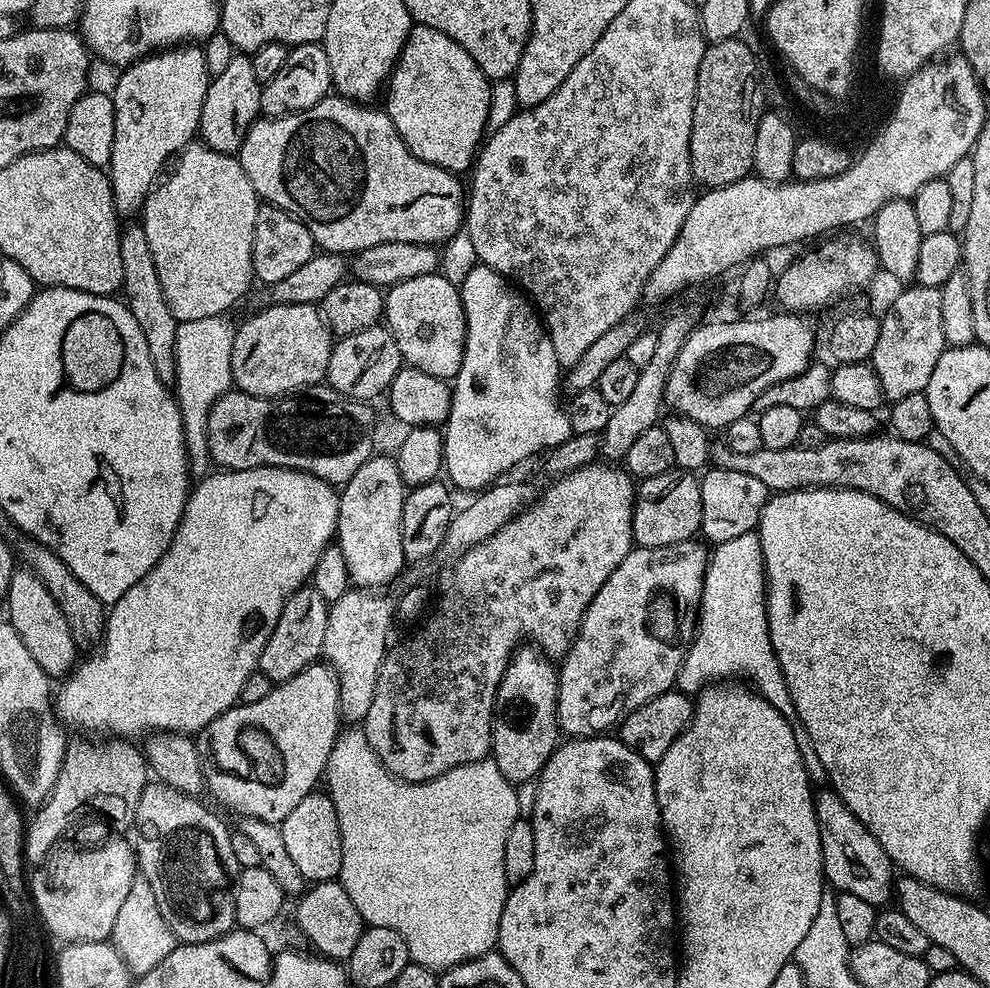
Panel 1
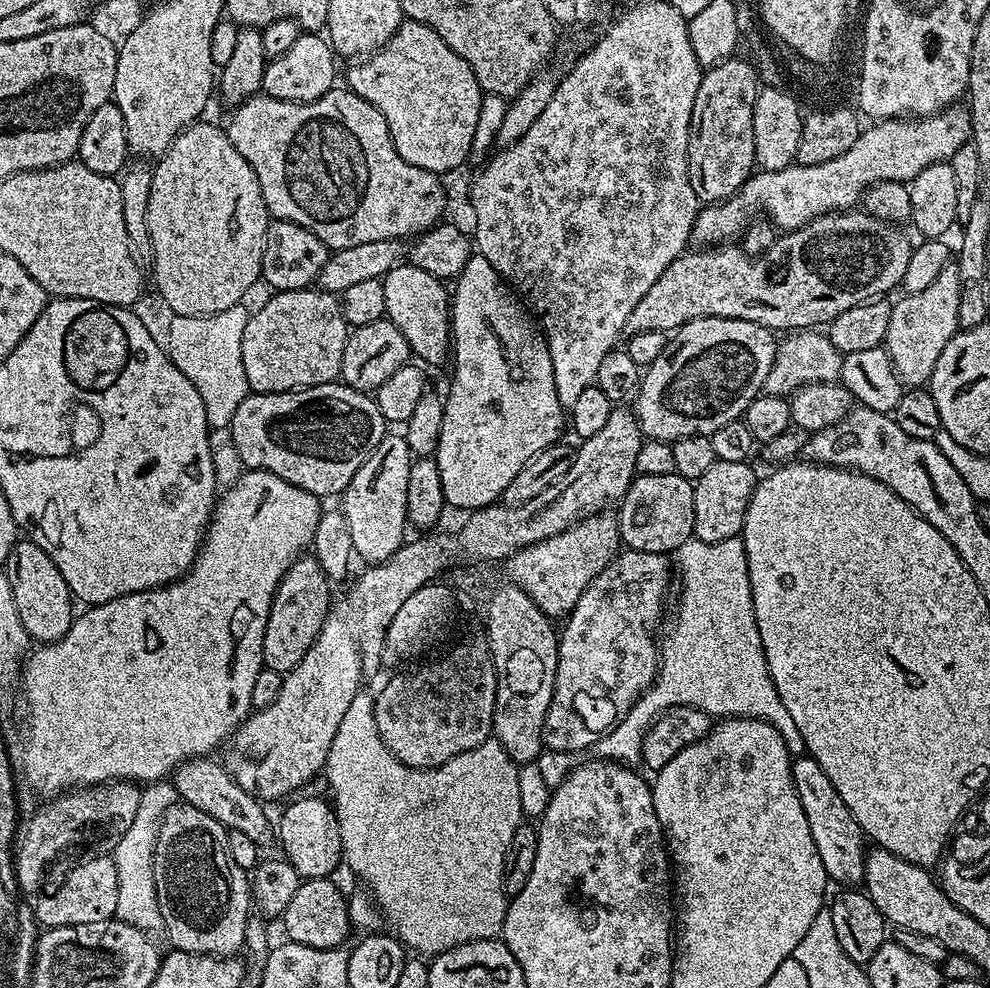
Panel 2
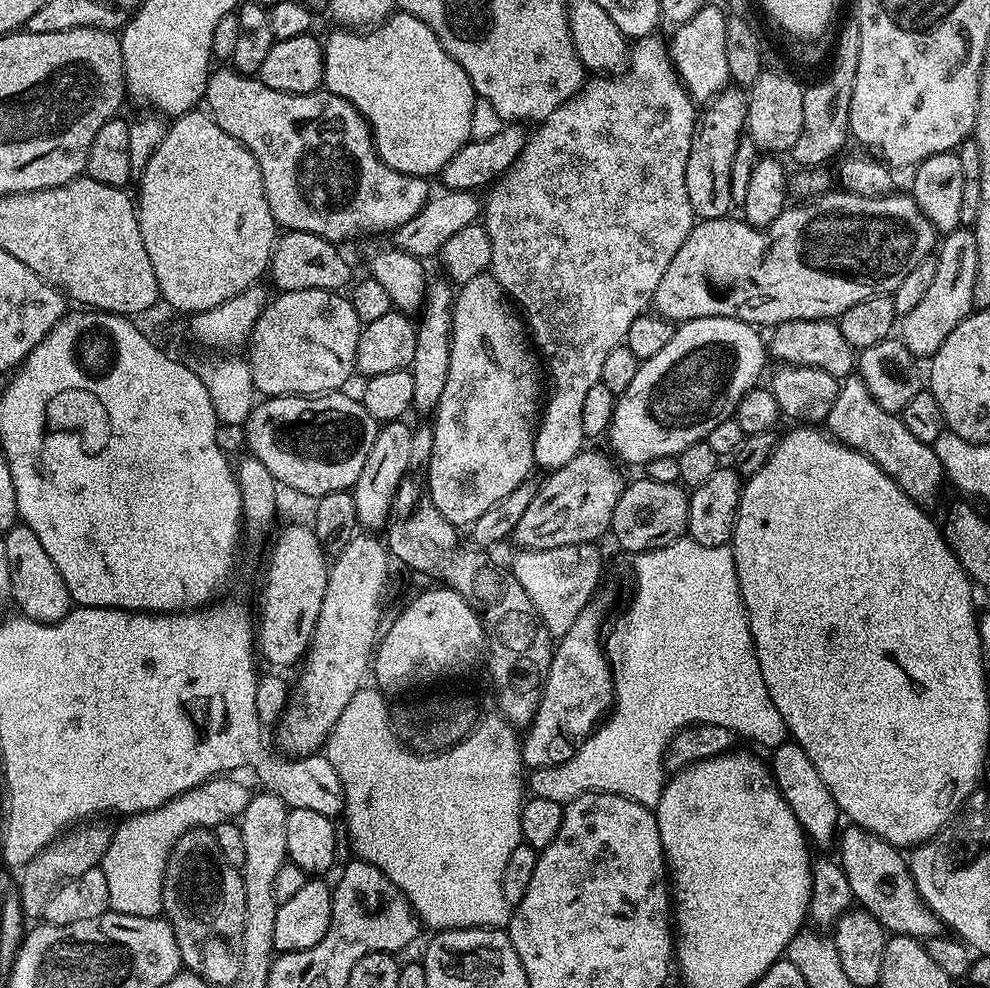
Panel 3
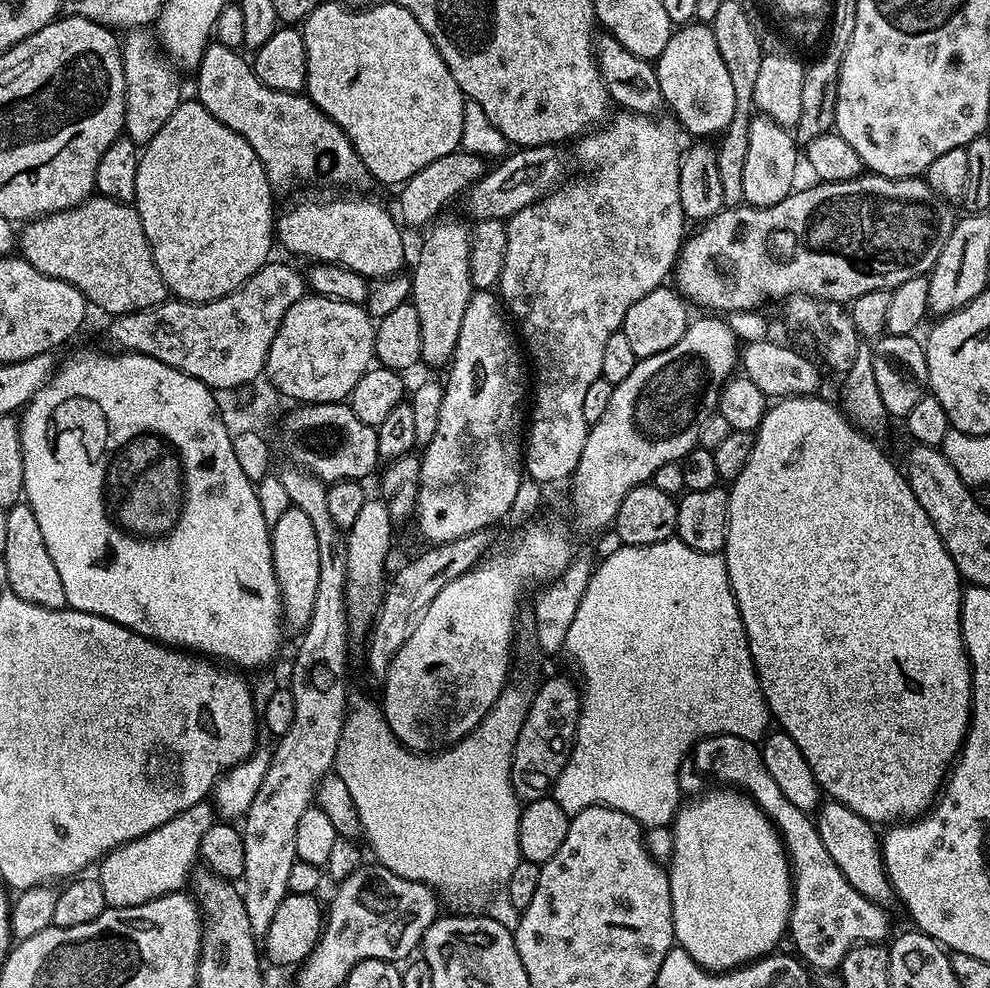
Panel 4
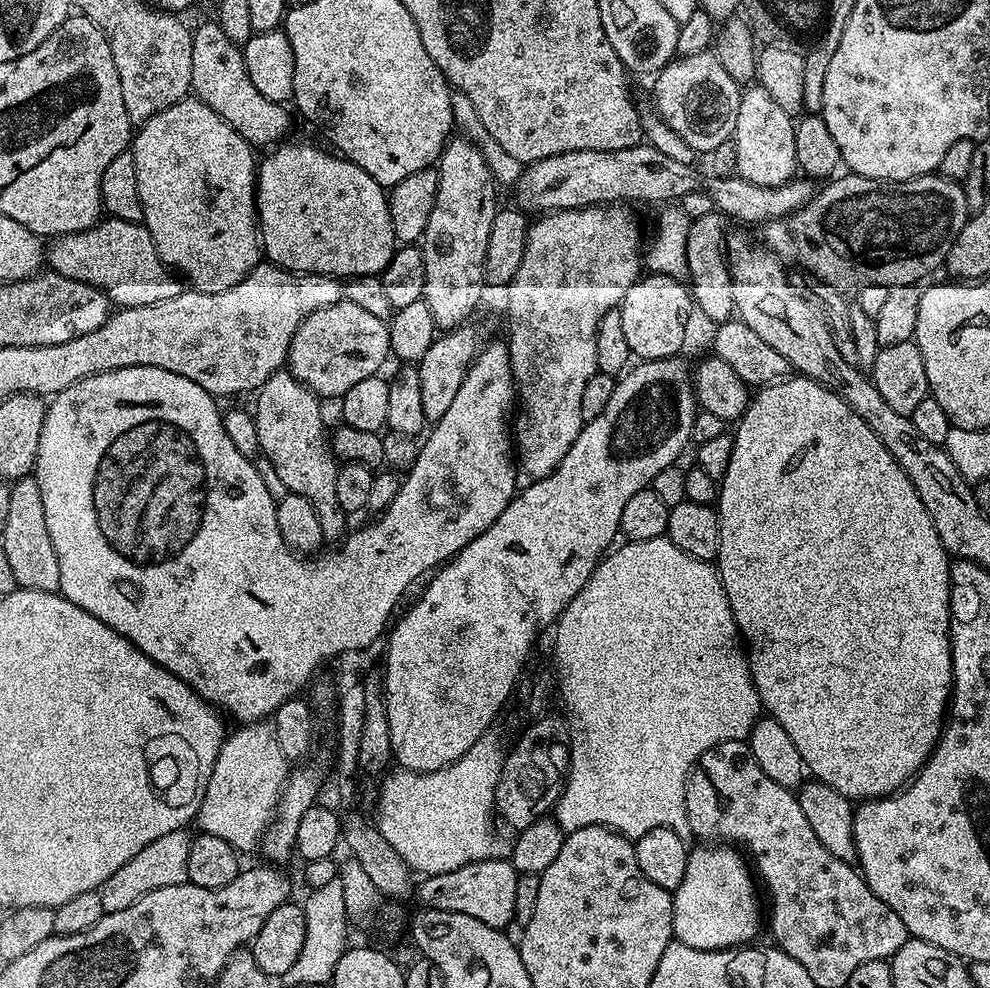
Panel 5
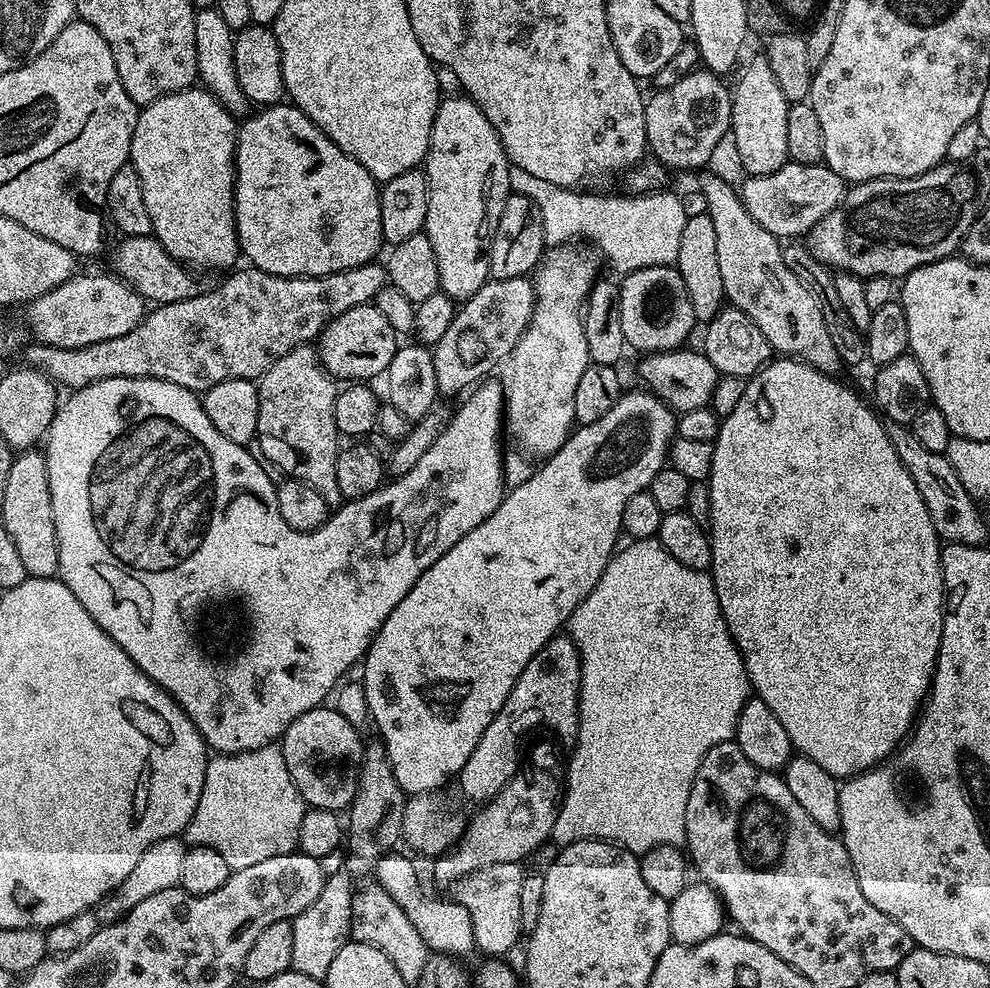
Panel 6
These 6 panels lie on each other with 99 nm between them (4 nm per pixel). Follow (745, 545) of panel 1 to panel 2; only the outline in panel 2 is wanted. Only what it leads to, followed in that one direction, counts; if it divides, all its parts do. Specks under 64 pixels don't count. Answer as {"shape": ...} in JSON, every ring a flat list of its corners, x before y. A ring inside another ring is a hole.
{"shape":[[740,536,734,538,726,538,726,542,702,542,698,539,690,539,674,553,674,564,678,569,678,584,680,580,680,605,676,608,676,621,668,628,668,633,661,635,658,640,660,650,660,668,656,672,656,681,645,690,644,693,634,702,634,706,627,714,623,716,607,734,601,736,600,740,594,746,594,752,597,757,615,760,629,766,636,766,641,763,640,755,642,754,642,742,644,735,648,733,648,727,658,719,667,708,674,706,690,706,702,710,706,715,713,718,739,718,741,720,765,720,770,726,774,726,774,730,778,730,778,734,782,734,782,740,786,742,788,753,793,756,805,755,804,743,802,742,802,733,798,731,798,725,794,723,794,718,790,718,786,706,782,703,782,698,778,694,778,690,774,686,774,682,770,678,770,670,766,662,766,654,762,650,762,634,758,634,758,622,754,618,754,602,752,601,752,591,750,590,750,578,748,577,748,555,746,554,746,546]]}

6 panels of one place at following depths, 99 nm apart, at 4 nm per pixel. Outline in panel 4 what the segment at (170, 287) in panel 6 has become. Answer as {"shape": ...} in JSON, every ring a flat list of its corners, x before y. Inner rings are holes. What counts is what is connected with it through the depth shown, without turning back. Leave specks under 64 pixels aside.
{"shape":[[93,194,83,204,61,212,49,212,47,216,37,216,21,228,18,232,19,255,28,260,34,270,42,270,42,274,58,278,77,288,93,309,101,308,102,311,109,312,109,317,153,308,169,299,168,287,158,274,158,266,142,230,142,222,131,203]]}

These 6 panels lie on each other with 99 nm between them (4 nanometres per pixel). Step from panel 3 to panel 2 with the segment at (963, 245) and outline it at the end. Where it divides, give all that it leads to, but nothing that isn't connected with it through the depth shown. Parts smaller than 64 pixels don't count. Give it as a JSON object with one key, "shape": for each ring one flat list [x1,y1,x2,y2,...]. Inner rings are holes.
{"shape":[[949,262,942,274,934,278,933,284,926,286,926,290,918,290,918,294,901,295,901,300,892,304,884,347,903,385,923,387,931,379,939,354,942,354,947,342,959,331,958,302,961,294,962,282,958,266]]}

